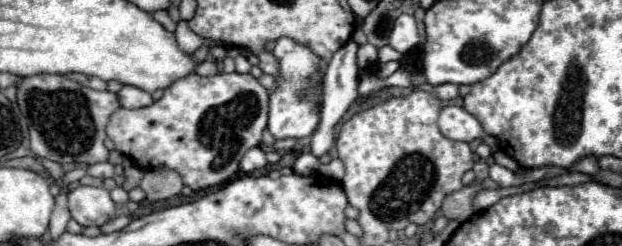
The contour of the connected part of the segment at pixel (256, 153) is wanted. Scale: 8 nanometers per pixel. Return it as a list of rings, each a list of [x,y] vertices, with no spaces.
[[[256,146],[256,148],[250,148],[250,150],[244,154],[244,158],[242,158],[242,162],[240,162],[240,170],[242,170],[242,172],[254,172],[254,170],[258,170],[258,168],[264,168],[266,164],[268,164],[266,152],[264,152],[260,146]]]

